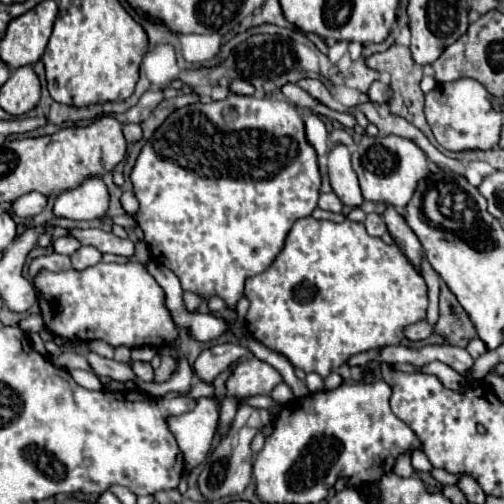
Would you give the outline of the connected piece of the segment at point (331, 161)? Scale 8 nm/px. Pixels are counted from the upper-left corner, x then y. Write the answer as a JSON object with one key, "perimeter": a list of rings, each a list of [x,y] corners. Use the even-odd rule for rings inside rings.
{"perimeter":[[[335,145],[329,149],[327,167],[329,167],[331,187],[335,195],[341,199],[341,203],[349,207],[359,207],[363,203],[363,195],[357,183],[357,175],[351,167],[351,153],[347,145]]]}

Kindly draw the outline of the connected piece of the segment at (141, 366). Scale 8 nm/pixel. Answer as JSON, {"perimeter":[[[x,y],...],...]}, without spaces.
{"perimeter":[[[133,361],[133,371],[143,381],[153,381],[153,367],[145,361]]]}

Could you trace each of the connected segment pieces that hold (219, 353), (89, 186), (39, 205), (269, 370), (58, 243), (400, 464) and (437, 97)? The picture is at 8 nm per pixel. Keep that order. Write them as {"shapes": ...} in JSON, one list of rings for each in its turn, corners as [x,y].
{"shapes":[[[[221,343],[217,347],[205,349],[199,355],[195,363],[195,371],[201,379],[213,381],[221,371],[225,371],[231,363],[239,361],[245,355],[247,355],[247,349],[241,343]]],[[[99,175],[87,177],[79,187],[63,191],[55,201],[55,215],[67,219],[97,219],[99,217],[99,199],[109,199],[109,191]]],[[[31,191],[13,203],[13,213],[21,219],[31,219],[39,215],[45,209],[45,205],[47,205],[47,197],[39,195],[37,191]]],[[[255,357],[241,361],[227,379],[227,393],[235,397],[269,395],[283,379],[277,369]]],[[[61,237],[61,239],[55,239],[55,241],[53,241],[55,253],[61,253],[61,255],[73,255],[79,247],[81,247],[81,243],[77,243],[77,241],[71,239],[71,237]]],[[[405,451],[405,453],[401,453],[401,455],[397,457],[393,471],[395,471],[399,477],[411,477],[411,475],[415,475],[415,469],[413,469],[413,465],[411,465],[411,453],[409,453],[409,451]]],[[[457,79],[451,83],[437,83],[425,95],[425,117],[437,139],[449,151],[465,149],[491,149],[499,143],[503,125],[501,103],[475,79]]]]}

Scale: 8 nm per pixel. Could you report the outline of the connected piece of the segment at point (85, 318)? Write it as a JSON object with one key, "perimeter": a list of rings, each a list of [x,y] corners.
{"perimeter":[[[97,263],[83,271],[47,271],[39,269],[35,279],[39,291],[37,303],[45,327],[69,341],[107,341],[113,347],[161,347],[169,345],[177,335],[177,325],[165,307],[165,295],[159,283],[147,273],[141,263]]]}

